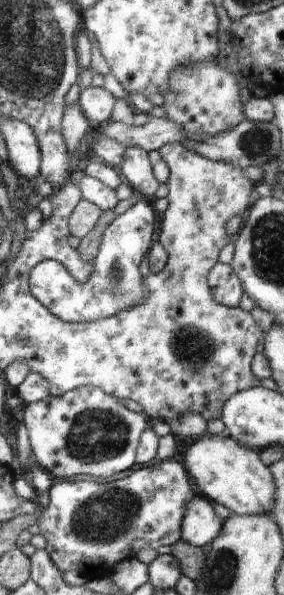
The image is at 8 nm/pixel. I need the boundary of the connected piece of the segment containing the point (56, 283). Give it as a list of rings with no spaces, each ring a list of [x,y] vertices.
[[[140,198],[132,208],[128,208],[122,216],[112,220],[106,228],[101,239],[98,255],[95,257],[95,272],[86,283],[78,283],[69,273],[66,266],[59,261],[47,259],[39,263],[30,273],[30,292],[46,305],[47,308],[62,321],[80,323],[83,321],[96,321],[104,319],[118,312],[127,310],[133,305],[141,305],[143,301],[143,277],[139,272],[139,266],[144,256],[149,254],[153,246],[154,222],[156,222],[156,210],[152,200]]]

